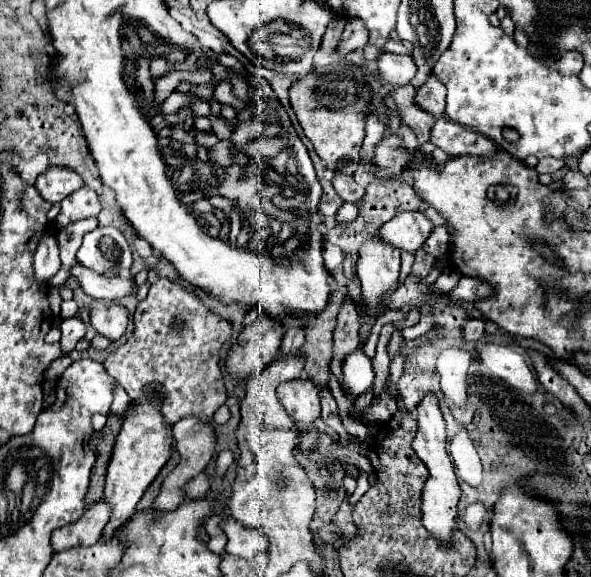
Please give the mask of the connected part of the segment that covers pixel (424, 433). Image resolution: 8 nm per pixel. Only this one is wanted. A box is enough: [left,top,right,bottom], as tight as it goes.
[412,394,460,542]

